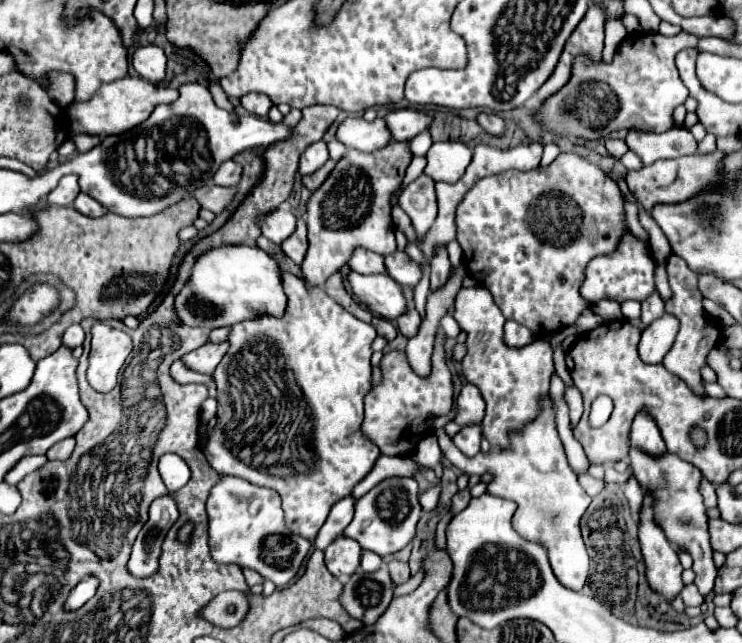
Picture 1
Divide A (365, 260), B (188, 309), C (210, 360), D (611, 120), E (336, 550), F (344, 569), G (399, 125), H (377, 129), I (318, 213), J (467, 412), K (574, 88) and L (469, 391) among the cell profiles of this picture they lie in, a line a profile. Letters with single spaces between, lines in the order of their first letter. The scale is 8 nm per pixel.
A
B
C
D K
E F
G
H
I
J L

